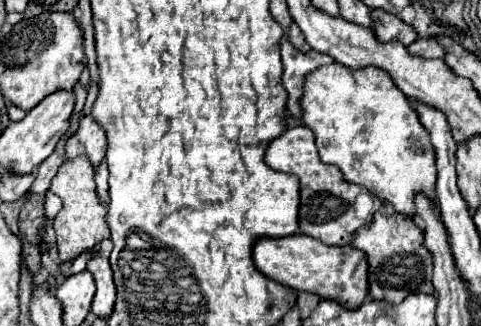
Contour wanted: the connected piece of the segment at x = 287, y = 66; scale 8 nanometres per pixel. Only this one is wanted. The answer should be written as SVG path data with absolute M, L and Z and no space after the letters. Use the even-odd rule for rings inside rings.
M284 36L282 42L282 64L284 64L284 74L282 74L282 84L288 92L288 110L294 118L298 118L298 98L302 94L302 78L308 74L308 70L316 70L318 66L331 64L334 62L326 54L318 54L316 50L310 50L308 54L302 54L296 50L288 38Z

